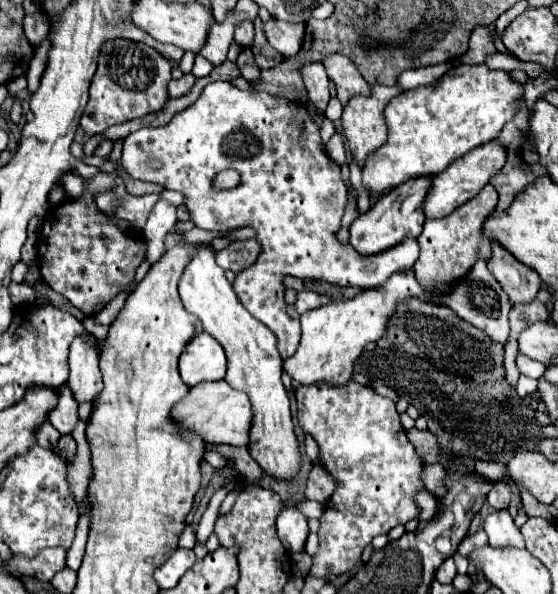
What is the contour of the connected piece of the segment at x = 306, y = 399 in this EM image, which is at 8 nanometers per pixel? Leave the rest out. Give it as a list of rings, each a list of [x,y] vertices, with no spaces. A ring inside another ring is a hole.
[[[349,381],[347,385],[327,385],[313,383],[301,385],[295,391],[297,397],[297,419],[305,433],[313,435],[319,445],[319,463],[335,479],[337,489],[331,499],[325,503],[319,527],[319,551],[313,555],[313,565],[309,569],[311,577],[337,577],[361,563],[363,549],[377,535],[387,535],[395,525],[405,525],[407,521],[419,517],[421,509],[415,501],[415,495],[425,489],[421,481],[423,459],[417,455],[413,443],[407,439],[405,429],[399,421],[395,401],[375,393],[371,387]]]

